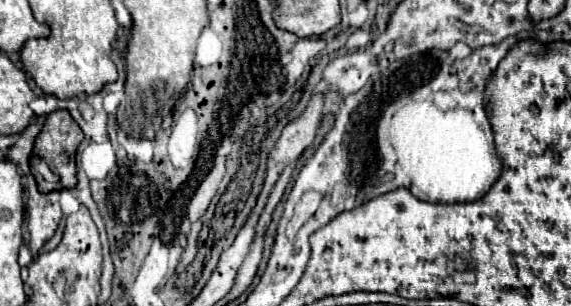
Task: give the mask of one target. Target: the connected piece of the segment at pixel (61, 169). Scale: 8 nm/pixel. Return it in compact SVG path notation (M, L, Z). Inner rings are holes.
M59 109L59 111L53 111L47 119L45 119L45 125L41 129L41 133L37 135L35 139L35 147L33 147L33 153L37 157L41 157L49 169L59 177L57 183L49 183L45 181L39 173L35 173L35 179L37 179L37 187L41 193L51 193L51 191L61 191L61 189L71 189L75 187L77 183L77 175L75 175L75 151L79 147L79 143L83 141L83 133L81 133L81 127L73 121L73 117L69 115L67 109Z

